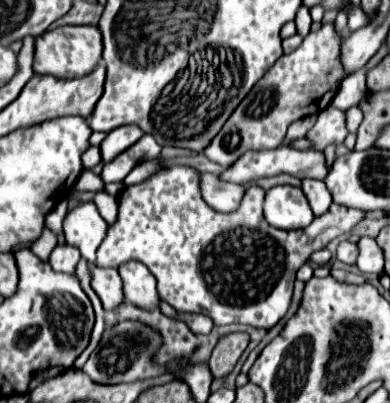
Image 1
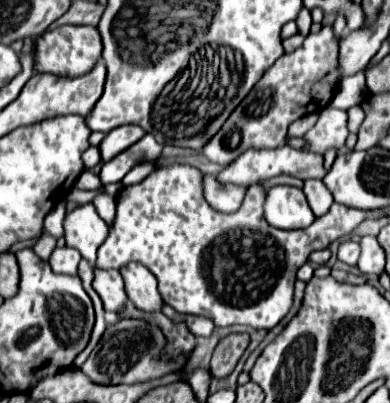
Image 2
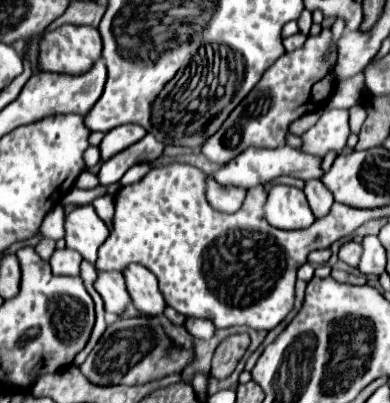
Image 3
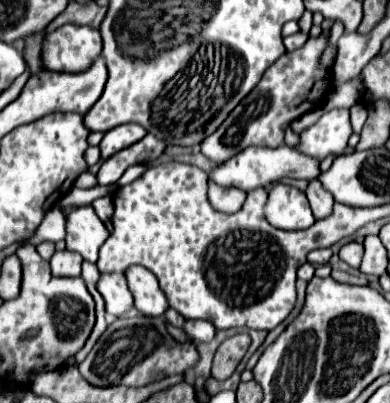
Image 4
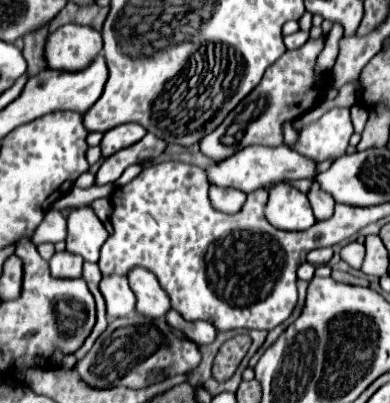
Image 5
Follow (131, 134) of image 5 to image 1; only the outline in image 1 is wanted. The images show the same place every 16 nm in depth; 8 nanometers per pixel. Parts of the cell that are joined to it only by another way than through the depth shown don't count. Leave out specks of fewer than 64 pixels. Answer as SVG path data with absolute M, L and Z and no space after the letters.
M120 126L120 128L114 128L112 132L106 134L106 138L100 144L102 162L110 162L120 152L124 152L134 142L138 142L142 136L144 136L144 132L138 126Z

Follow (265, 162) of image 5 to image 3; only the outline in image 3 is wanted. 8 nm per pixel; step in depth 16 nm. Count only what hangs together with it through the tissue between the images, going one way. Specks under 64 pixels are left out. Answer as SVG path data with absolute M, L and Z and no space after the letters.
M280 146L280 148L248 148L242 154L238 154L236 158L232 158L228 164L220 166L216 172L212 172L210 176L222 184L222 186L238 186L244 190L250 190L254 186L266 186L268 182L280 178L280 176L292 176L292 178L302 178L302 180L312 180L312 178L320 178L322 176L322 168L320 168L320 158L304 154L296 148L290 146Z

